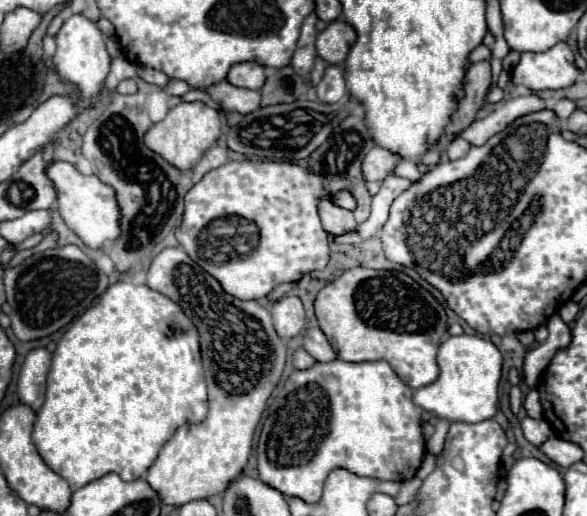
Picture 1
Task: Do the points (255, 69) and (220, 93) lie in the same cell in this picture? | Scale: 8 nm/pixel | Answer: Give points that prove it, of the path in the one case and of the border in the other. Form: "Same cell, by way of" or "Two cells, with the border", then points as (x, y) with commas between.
Two cells, with the border (225, 80), (226, 82), (232, 83), (232, 86), (260, 91)

